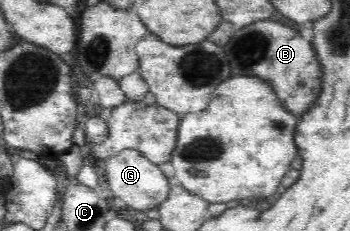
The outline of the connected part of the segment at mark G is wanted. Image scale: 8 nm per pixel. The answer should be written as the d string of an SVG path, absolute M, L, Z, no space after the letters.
M119 150L115 155L104 159L101 163L101 178L108 184L115 197L124 200L129 213L150 211L157 208L167 197L169 191L168 179L158 168L137 150Z

